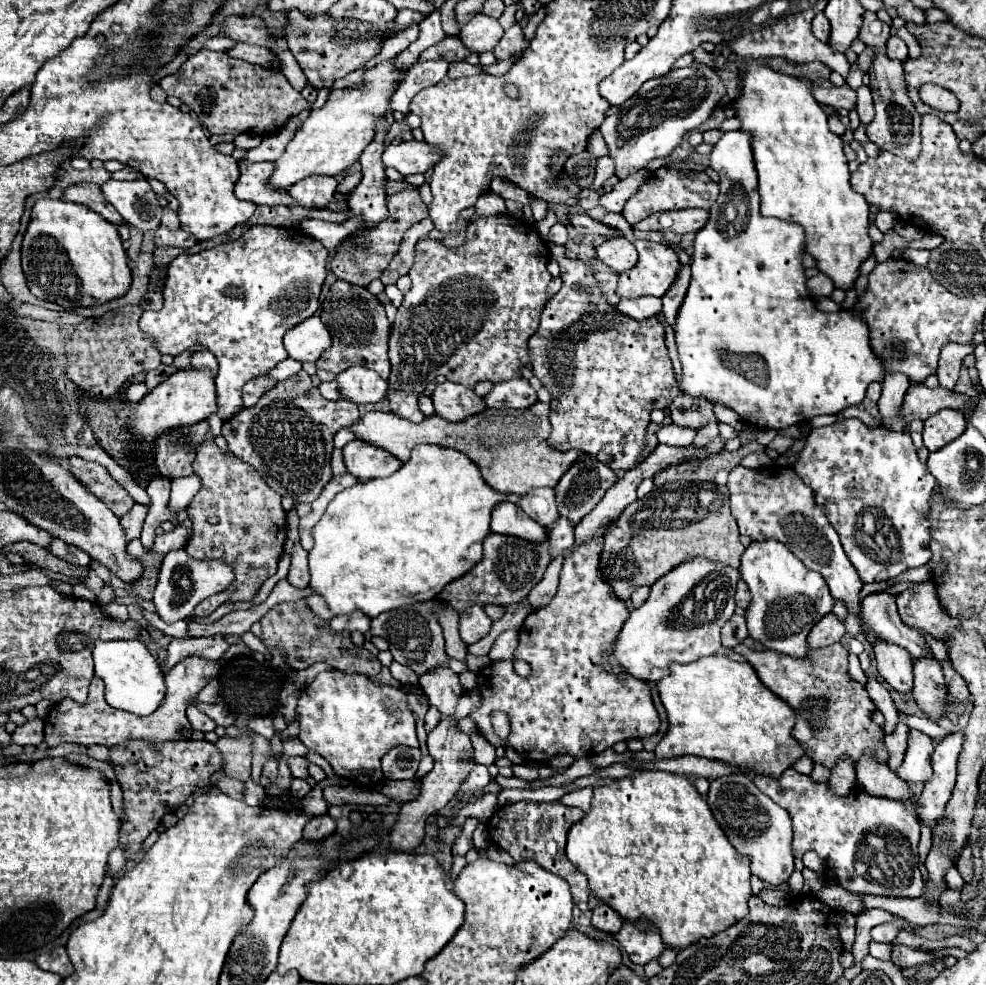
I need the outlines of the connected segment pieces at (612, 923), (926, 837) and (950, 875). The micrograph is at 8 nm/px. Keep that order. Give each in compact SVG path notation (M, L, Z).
M598 902L598 906L594 908L594 914L592 914L592 926L594 928L616 934L622 924L624 924L624 920L622 920L622 916L618 916L618 912L614 912L608 904Z
M920 822L920 831L921 837L918 846L919 860L924 864L926 856L928 855L928 852L932 846L932 834L930 834L930 828L928 828L928 824L922 824L922 822Z
M952 866L950 870L948 870L947 875L945 875L945 880L950 888L954 890L959 890L964 886L964 880L959 874L957 868Z

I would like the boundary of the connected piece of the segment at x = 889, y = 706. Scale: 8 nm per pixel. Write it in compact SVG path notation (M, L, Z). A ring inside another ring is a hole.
M868 678L866 690L868 690L870 698L874 700L876 708L878 708L878 710L884 714L884 718L886 718L886 724L884 724L886 734L894 732L894 728L896 728L896 724L898 724L898 710L896 710L896 706L894 706L894 700L892 700L890 692L888 692L886 686L880 684L876 678Z

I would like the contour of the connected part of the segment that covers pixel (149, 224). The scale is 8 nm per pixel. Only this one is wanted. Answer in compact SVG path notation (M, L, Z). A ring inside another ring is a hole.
M110 180L102 186L104 198L120 212L120 216L126 220L126 224L144 230L156 230L160 226L162 208L156 204L156 194L146 182L134 180L134 182L120 182Z

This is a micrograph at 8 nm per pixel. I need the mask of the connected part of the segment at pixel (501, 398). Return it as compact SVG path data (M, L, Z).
M516 378L496 382L484 400L490 408L530 408L534 402L538 402L538 396L526 378Z

